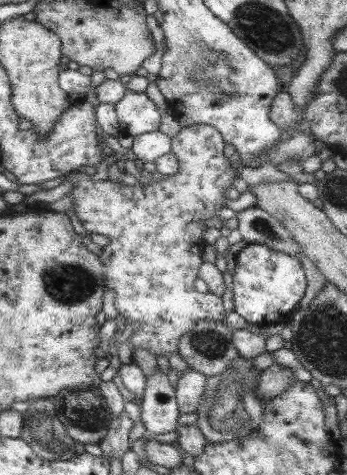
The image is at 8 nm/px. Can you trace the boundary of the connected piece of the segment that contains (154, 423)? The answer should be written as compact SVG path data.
M158 366L155 372L146 376L143 392L137 399L140 415L137 419L142 422L145 432L152 436L174 432L178 427L178 402L174 402L174 390L170 388L166 376Z

